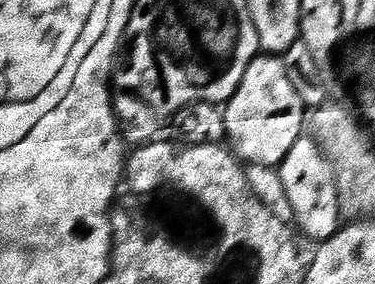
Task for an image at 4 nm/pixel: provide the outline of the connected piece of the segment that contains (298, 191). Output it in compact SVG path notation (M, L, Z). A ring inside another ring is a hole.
M300 138L282 164L278 165L277 171L289 202L293 202L295 224L300 233L303 231L314 242L322 242L340 231L339 182L335 179L335 170L318 140Z

